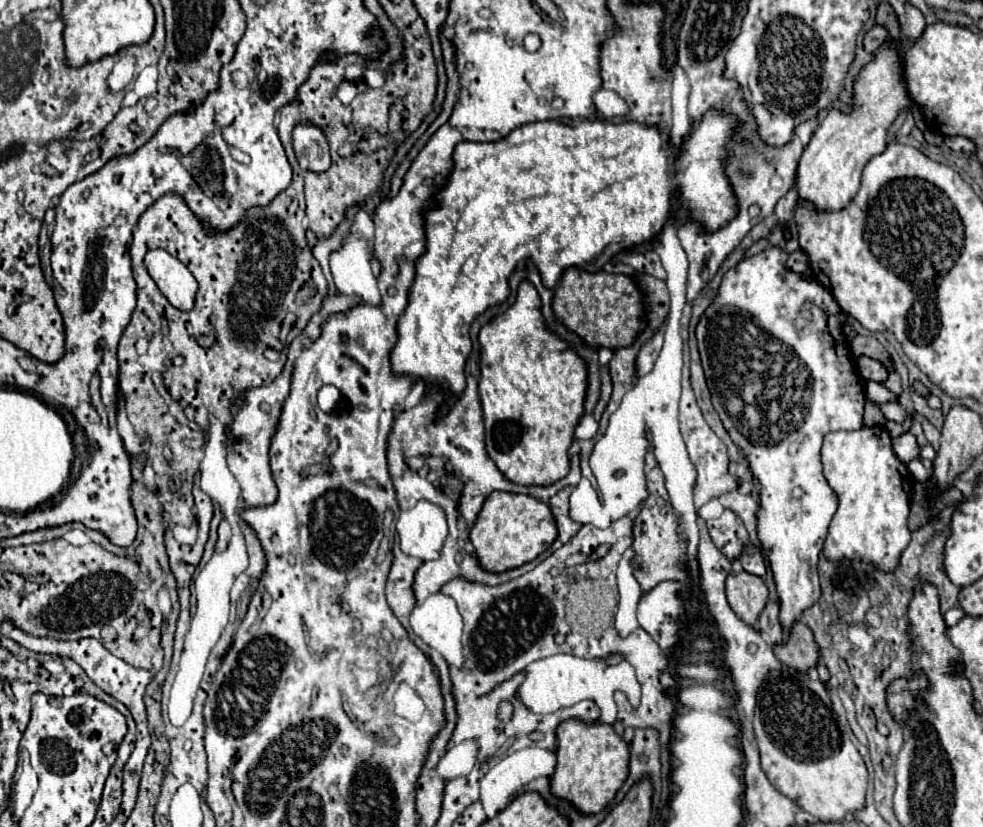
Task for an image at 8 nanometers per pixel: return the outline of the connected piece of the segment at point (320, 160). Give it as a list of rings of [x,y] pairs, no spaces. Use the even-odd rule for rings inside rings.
[[[299,123],[293,129],[293,149],[303,171],[327,171],[331,165],[329,143],[321,127],[313,123]]]

